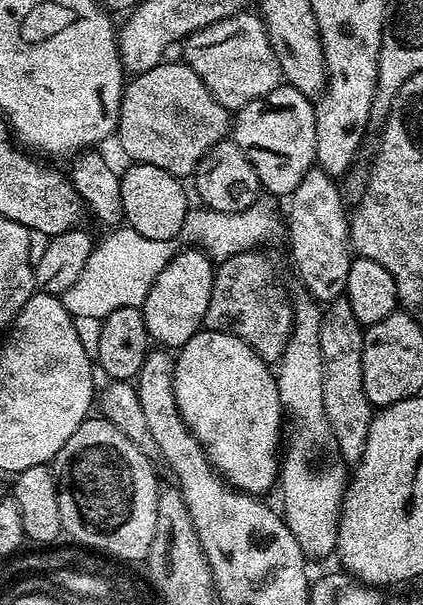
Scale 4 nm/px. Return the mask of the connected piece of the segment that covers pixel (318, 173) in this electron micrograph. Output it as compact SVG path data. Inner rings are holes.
M314 167L289 197L289 247L297 273L307 289L306 294L319 303L328 303L340 298L347 288L349 265L353 253L350 249L350 218L345 209L345 199L334 176Z

